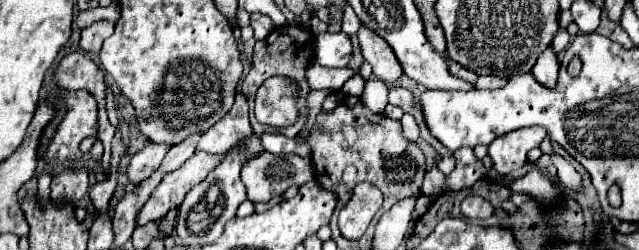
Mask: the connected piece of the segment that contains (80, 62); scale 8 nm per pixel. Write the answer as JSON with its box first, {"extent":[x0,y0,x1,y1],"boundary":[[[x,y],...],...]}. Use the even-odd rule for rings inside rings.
{"extent":[56,54,114,173],"boundary":[[[68,54],[62,59],[56,71],[56,81],[64,89],[86,89],[98,103],[98,139],[104,145],[104,157],[102,157],[102,167],[108,173],[110,167],[110,143],[114,137],[114,127],[108,121],[106,115],[106,83],[104,83],[104,73],[100,71],[98,65],[84,54]]]}

